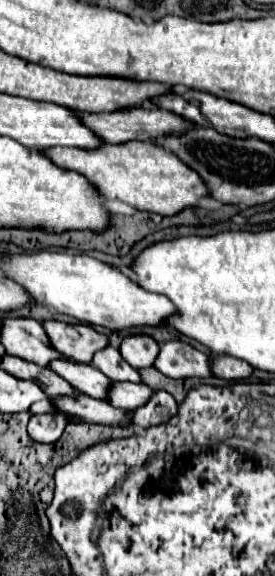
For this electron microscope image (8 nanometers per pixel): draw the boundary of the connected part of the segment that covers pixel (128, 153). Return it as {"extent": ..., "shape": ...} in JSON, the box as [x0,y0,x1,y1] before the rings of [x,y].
{"extent":[46,142,210,216],"shape":[[[152,142],[104,144],[104,148],[96,148],[96,152],[84,152],[80,148],[50,148],[46,156],[54,160],[56,166],[86,176],[106,200],[122,200],[138,210],[162,216],[174,216],[186,208],[196,208],[200,198],[210,196],[210,188],[192,168],[182,164],[182,160],[176,160],[166,148]]]}

